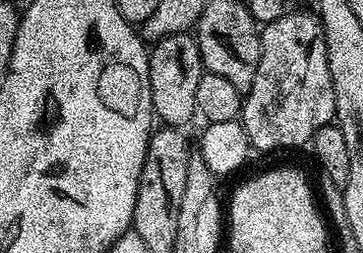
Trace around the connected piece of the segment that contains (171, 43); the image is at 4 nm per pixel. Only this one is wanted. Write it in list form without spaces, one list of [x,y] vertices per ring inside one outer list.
[[[188,32],[170,34],[155,41],[148,54],[150,74],[150,98],[155,119],[161,125],[183,129],[197,115],[196,99],[198,82],[205,74],[205,66],[200,57],[195,35]]]

